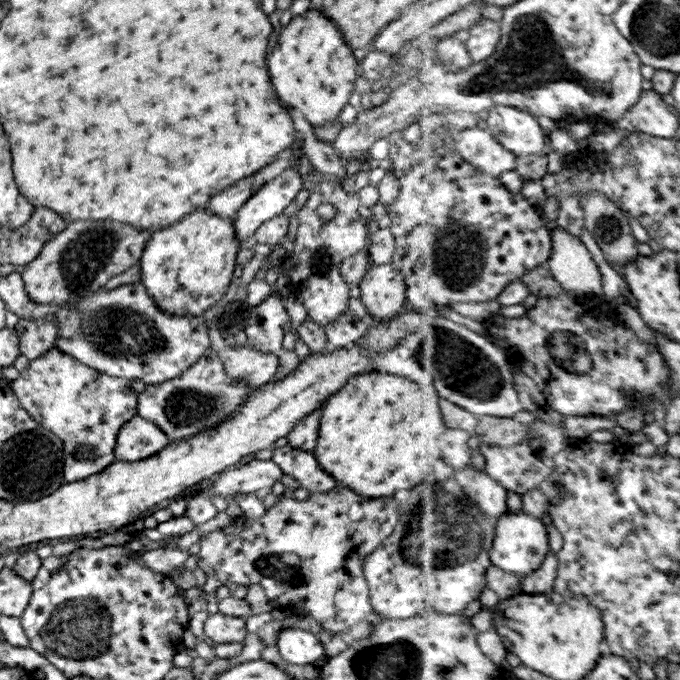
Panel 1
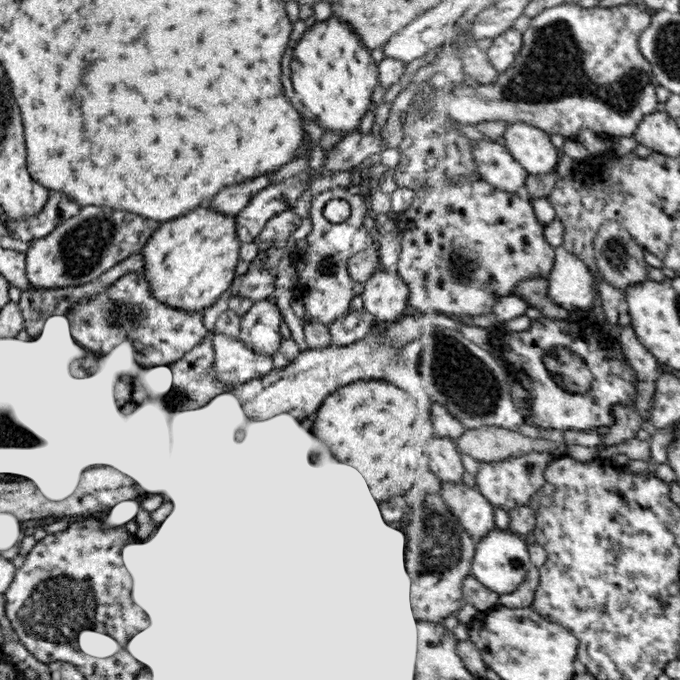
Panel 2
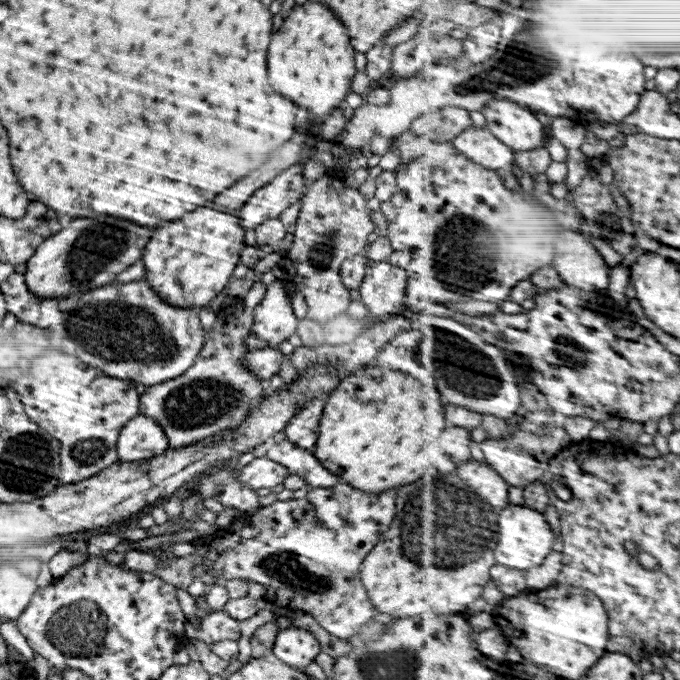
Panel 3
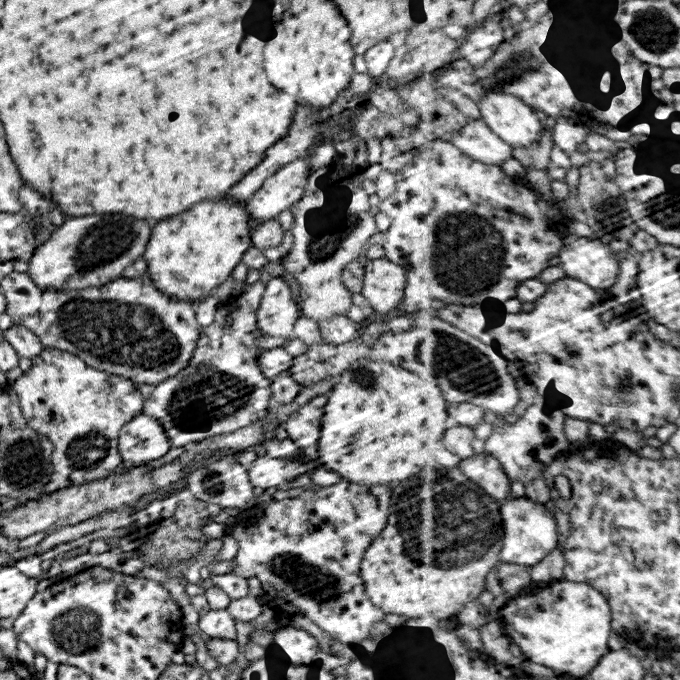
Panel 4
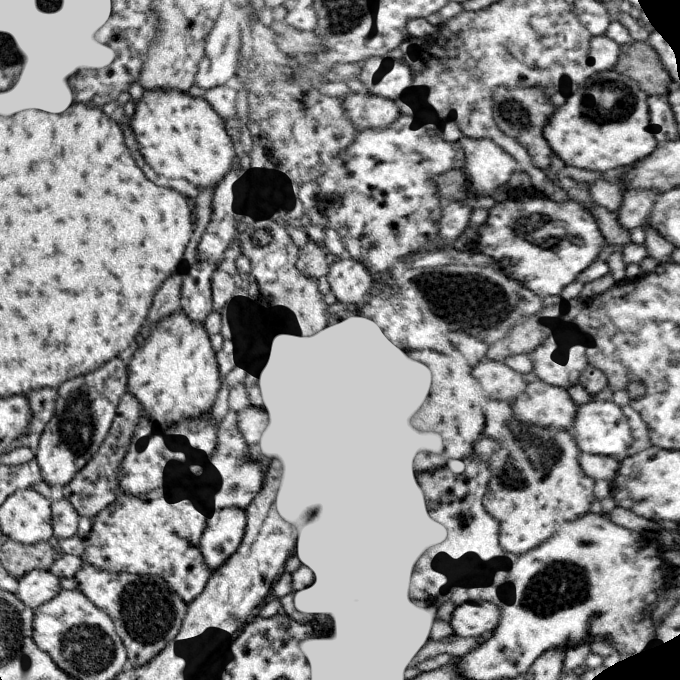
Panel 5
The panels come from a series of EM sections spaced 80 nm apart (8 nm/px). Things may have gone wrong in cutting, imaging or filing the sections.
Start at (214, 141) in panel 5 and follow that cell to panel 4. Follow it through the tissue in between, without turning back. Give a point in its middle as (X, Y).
(309, 55)

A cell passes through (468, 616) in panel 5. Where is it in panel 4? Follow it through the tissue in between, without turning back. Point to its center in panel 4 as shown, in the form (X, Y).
(296, 647)

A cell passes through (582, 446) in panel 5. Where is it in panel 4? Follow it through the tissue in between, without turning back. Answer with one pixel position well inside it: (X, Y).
(531, 532)

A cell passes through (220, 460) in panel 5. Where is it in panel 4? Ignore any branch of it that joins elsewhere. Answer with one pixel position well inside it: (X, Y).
(221, 390)

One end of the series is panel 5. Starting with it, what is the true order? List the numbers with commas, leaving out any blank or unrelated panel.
5, 2, 1, 3, 4

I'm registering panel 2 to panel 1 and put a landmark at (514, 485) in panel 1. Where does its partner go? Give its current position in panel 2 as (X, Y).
(504, 496)

